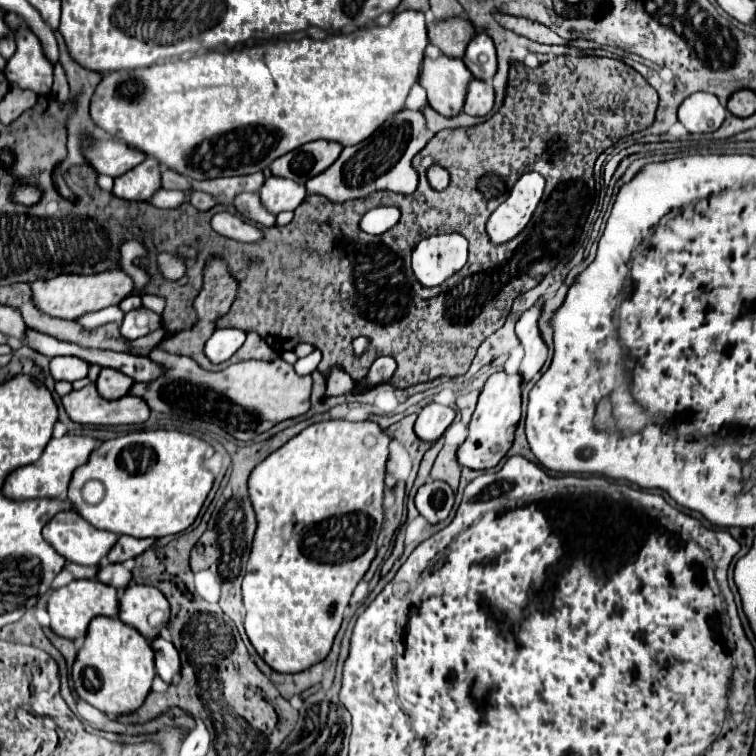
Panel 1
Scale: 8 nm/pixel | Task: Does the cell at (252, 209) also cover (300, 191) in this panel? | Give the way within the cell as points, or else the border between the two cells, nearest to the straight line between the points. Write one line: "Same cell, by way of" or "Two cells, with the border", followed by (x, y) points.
Two cells, with the border (258, 193), (258, 196), (261, 198), (261, 203), (266, 207), (266, 210), (269, 210), (272, 214), (276, 215)

